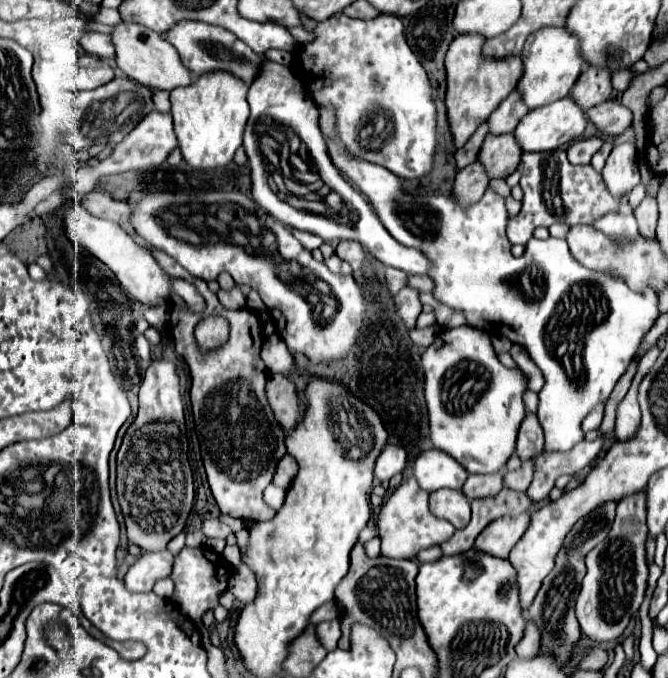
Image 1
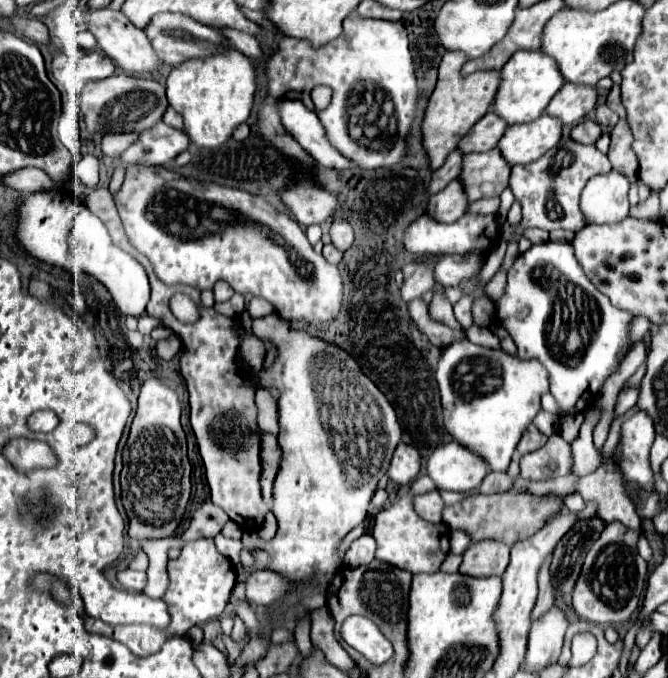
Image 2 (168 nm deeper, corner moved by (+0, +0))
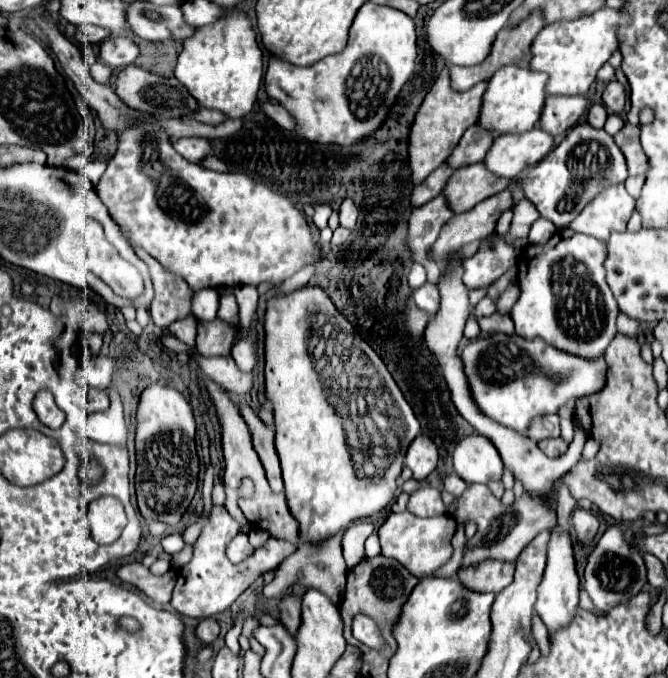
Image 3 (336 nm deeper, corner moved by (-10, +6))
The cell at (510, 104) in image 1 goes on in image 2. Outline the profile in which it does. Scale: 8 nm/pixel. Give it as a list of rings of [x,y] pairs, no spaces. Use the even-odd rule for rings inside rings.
[[[490,110],[482,120],[478,120],[472,126],[472,130],[464,136],[464,140],[460,140],[458,148],[464,154],[492,150],[498,144],[498,140],[502,138],[502,134],[504,134],[506,128],[508,128],[506,122],[496,112]]]

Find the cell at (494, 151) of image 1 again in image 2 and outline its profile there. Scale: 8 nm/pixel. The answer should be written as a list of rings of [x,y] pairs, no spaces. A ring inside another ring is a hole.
[[[498,148],[490,152],[472,152],[464,156],[460,180],[466,184],[466,194],[470,202],[490,196],[500,196],[502,190],[508,186],[512,166],[502,160]]]

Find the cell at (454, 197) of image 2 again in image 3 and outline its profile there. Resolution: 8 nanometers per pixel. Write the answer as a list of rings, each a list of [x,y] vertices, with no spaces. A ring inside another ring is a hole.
[[[436,196],[412,210],[408,218],[408,248],[412,252],[412,260],[420,262],[428,272],[428,282],[436,282],[442,264],[430,258],[432,242],[436,242],[440,228],[452,218],[450,208],[446,206],[444,196]]]

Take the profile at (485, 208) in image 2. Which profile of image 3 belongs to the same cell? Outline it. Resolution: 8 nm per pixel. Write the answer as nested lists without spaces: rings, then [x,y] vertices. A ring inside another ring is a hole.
[[[506,188],[490,196],[488,200],[480,202],[478,206],[474,206],[474,210],[454,216],[442,226],[440,236],[432,246],[432,256],[436,260],[444,260],[450,252],[460,250],[464,244],[488,238],[496,228],[500,214],[510,210],[512,206],[514,206],[514,196],[510,188]]]

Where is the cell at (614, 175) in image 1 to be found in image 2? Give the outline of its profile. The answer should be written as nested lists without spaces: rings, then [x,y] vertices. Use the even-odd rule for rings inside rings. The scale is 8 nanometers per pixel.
[[[616,168],[590,178],[580,198],[588,224],[616,224],[624,220],[630,208],[628,190],[630,180]]]

